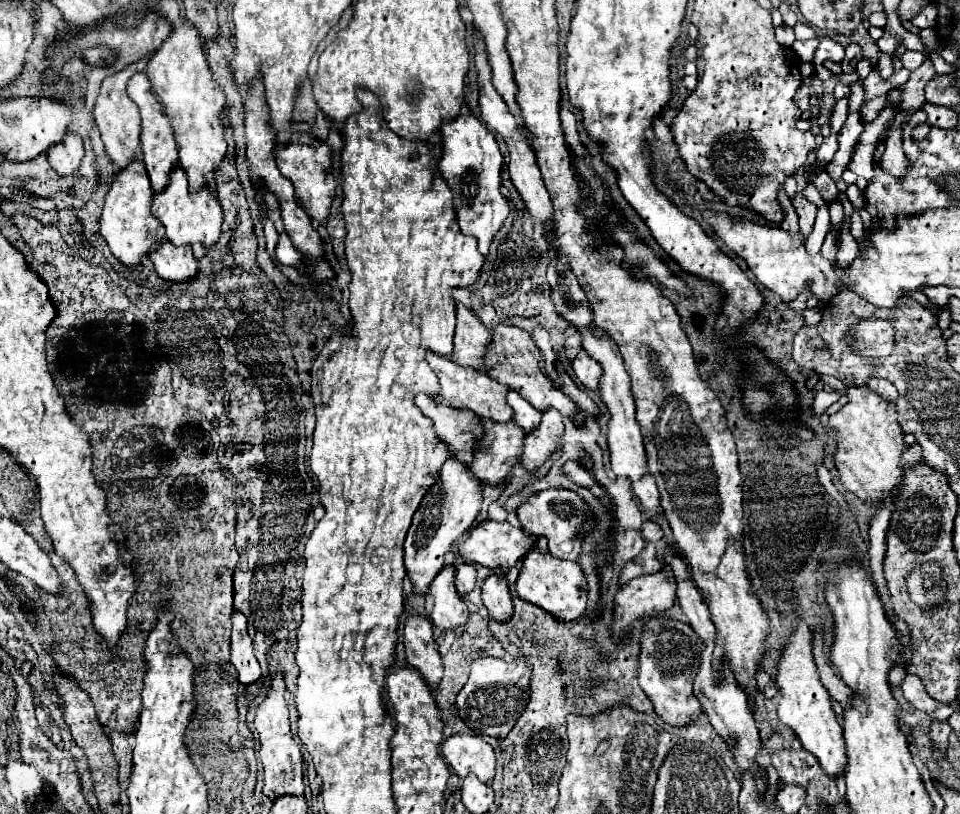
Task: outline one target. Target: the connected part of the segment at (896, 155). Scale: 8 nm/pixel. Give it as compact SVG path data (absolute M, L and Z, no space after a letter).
M902 121L886 139L886 149L882 153L882 159L878 161L878 165L884 171L890 171L892 175L898 175L898 179L902 179L902 175L906 175L906 169L910 167L910 161L906 159L904 151L902 151L902 129L908 121Z

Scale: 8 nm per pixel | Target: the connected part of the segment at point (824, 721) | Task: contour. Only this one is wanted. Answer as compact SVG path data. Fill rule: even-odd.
M800 619L778 663L776 685L780 687L778 719L786 727L790 727L800 739L802 747L818 759L824 775L830 775L830 779L844 775L846 773L846 745L842 743L842 725L838 723L838 717L834 715L830 707L830 697L820 683L820 675L818 675L818 669L812 657L810 629Z

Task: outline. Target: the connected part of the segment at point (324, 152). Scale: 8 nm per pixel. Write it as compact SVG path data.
M300 133L294 137L294 141L290 141L290 145L276 147L276 163L278 169L284 177L288 177L294 185L294 195L296 201L300 201L300 205L306 209L306 213L310 213L310 219L318 225L324 225L330 217L330 207L336 195L336 179L328 179L332 175L332 149L328 143L318 143L314 141L314 149L310 147L312 139L308 133Z

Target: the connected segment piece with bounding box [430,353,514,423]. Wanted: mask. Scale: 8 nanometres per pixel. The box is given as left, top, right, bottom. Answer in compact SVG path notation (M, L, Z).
M436 353L430 355L430 367L438 375L440 387L442 387L438 403L448 405L448 407L456 407L456 409L470 409L478 417L488 417L488 419L494 419L496 423L508 423L514 417L512 407L506 403L508 387L502 387L502 383L492 379L488 373L482 373L472 367L456 365L448 357L440 357Z

